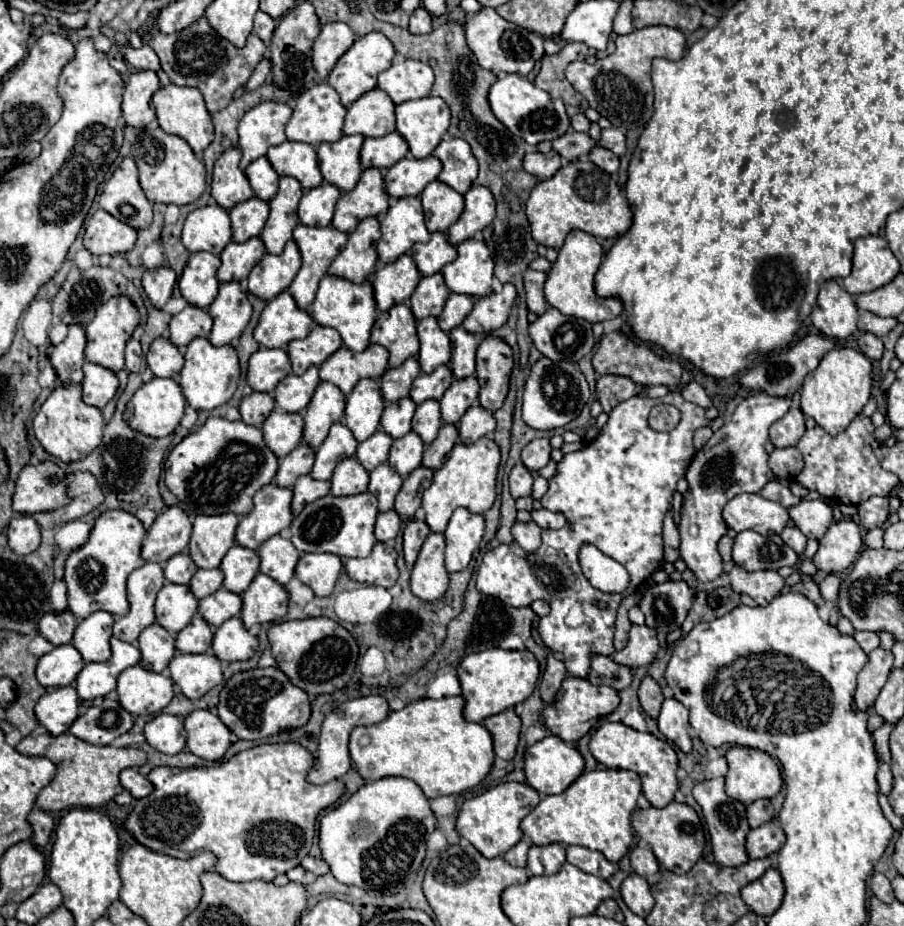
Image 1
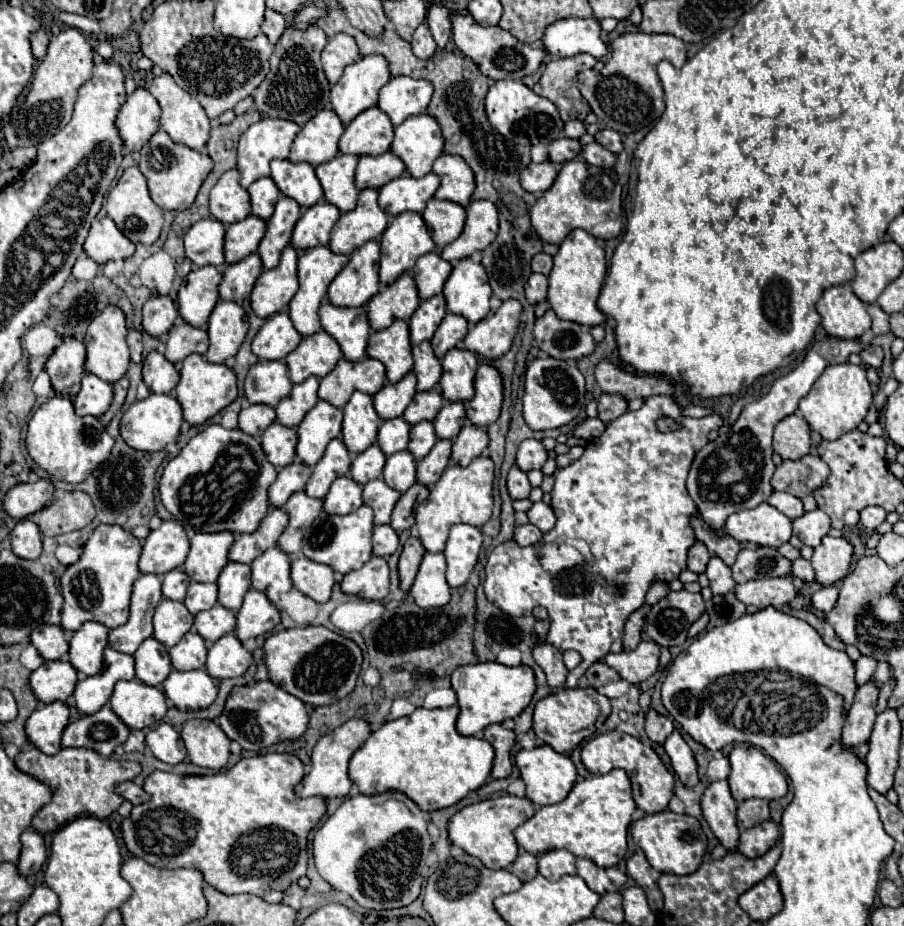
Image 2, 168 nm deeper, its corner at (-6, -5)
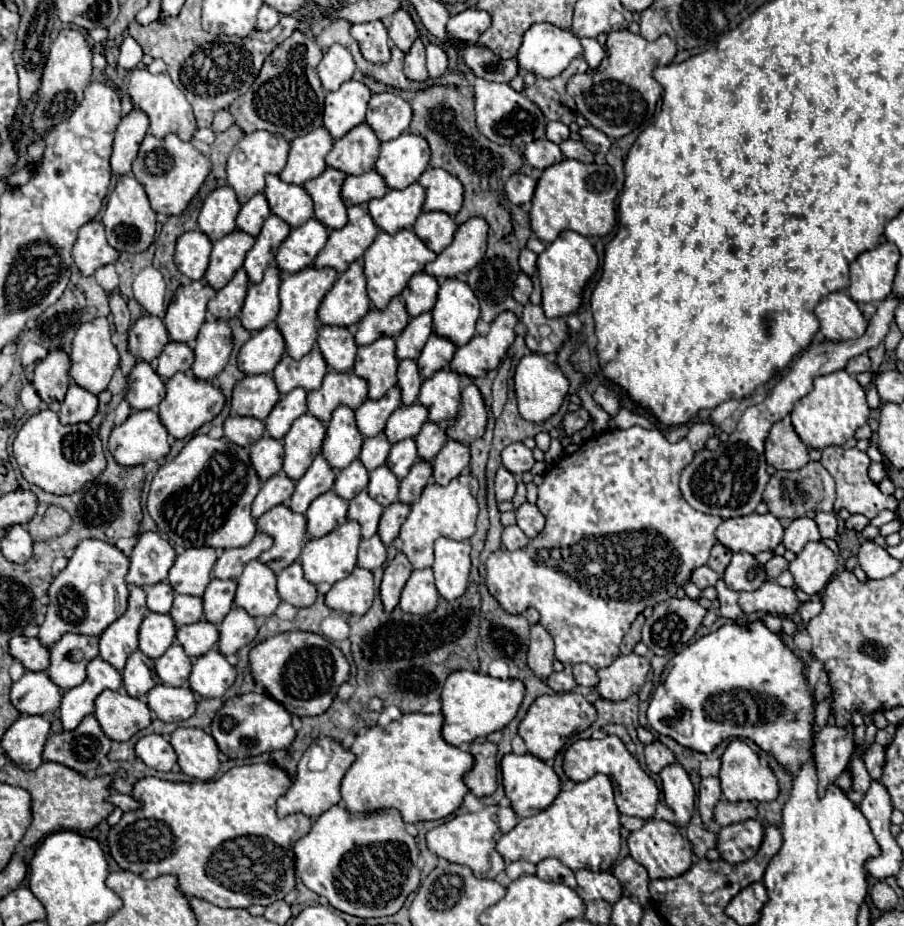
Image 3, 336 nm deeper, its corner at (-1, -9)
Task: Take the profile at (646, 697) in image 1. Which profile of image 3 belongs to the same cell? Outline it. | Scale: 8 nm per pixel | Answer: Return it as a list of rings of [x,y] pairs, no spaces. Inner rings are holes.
[[[654,742],[654,744],[646,746],[646,748],[644,748],[644,756],[646,756],[646,766],[648,766],[650,772],[654,772],[654,774],[660,774],[662,768],[674,764],[674,760],[676,760],[674,754],[672,754],[672,750],[668,750],[668,748],[666,748],[664,744],[660,744],[660,742]]]

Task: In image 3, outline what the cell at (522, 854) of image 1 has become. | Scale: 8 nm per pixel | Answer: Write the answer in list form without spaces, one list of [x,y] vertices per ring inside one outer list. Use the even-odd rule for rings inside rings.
[[[520,860],[520,862],[508,862],[506,864],[506,874],[508,874],[510,880],[516,880],[524,874],[534,874],[534,872],[536,872],[536,866],[532,862],[522,862]]]

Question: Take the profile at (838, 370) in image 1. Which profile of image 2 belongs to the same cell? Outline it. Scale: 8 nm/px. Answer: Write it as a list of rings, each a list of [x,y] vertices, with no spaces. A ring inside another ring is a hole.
[[[843,362],[825,368],[825,372],[813,384],[811,392],[801,400],[799,412],[809,422],[809,426],[815,432],[819,432],[825,440],[837,440],[845,432],[855,430],[865,420],[871,402],[873,402],[873,390],[867,380],[865,368]]]

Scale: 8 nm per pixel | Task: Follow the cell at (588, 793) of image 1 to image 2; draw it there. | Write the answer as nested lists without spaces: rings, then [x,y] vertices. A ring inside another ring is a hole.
[[[613,770],[603,776],[589,776],[577,782],[569,796],[551,806],[543,806],[515,830],[519,848],[541,856],[543,852],[565,848],[581,858],[591,858],[599,868],[615,866],[627,852],[627,828],[631,814],[635,812],[635,800],[631,794],[631,778],[625,770]]]

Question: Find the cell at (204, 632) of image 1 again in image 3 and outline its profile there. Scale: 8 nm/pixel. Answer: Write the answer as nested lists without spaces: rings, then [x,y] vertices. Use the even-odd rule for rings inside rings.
[[[176,642],[154,662],[156,676],[166,686],[186,686],[190,668],[192,668],[192,660],[184,656],[184,650]]]

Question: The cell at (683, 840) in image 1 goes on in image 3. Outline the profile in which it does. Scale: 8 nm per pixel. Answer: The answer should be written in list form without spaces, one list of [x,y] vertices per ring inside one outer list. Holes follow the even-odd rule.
[[[646,820],[638,832],[630,834],[628,848],[630,848],[630,856],[646,868],[650,878],[676,878],[692,866],[692,844],[670,822]]]

